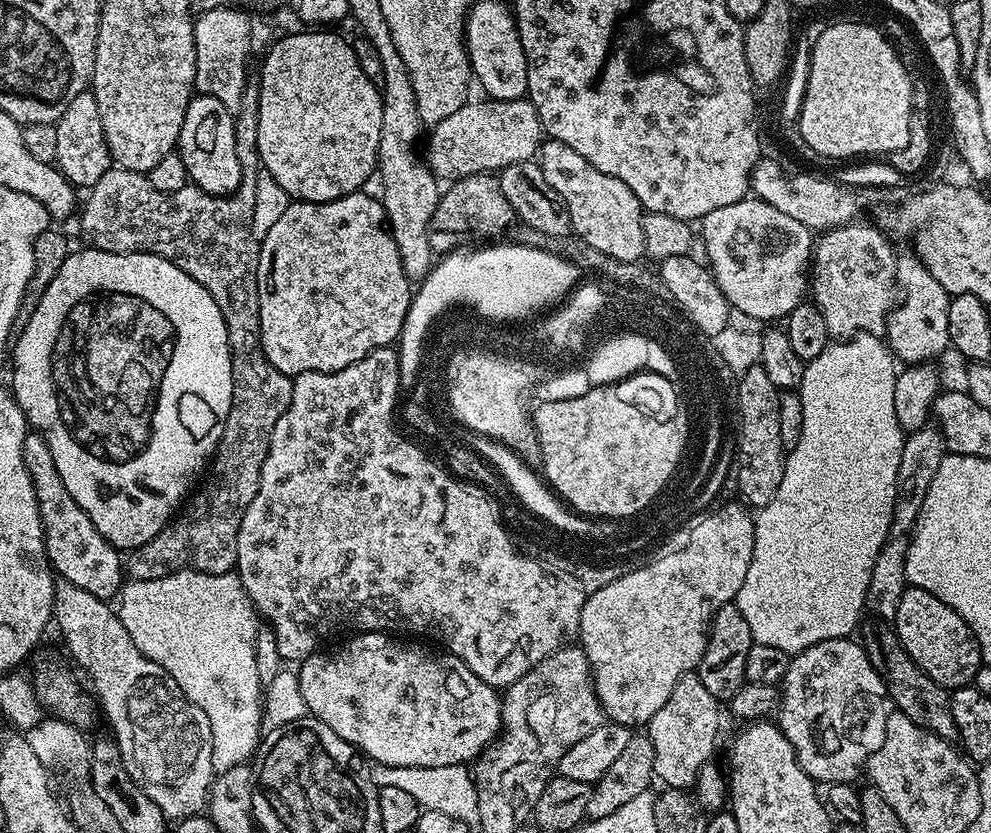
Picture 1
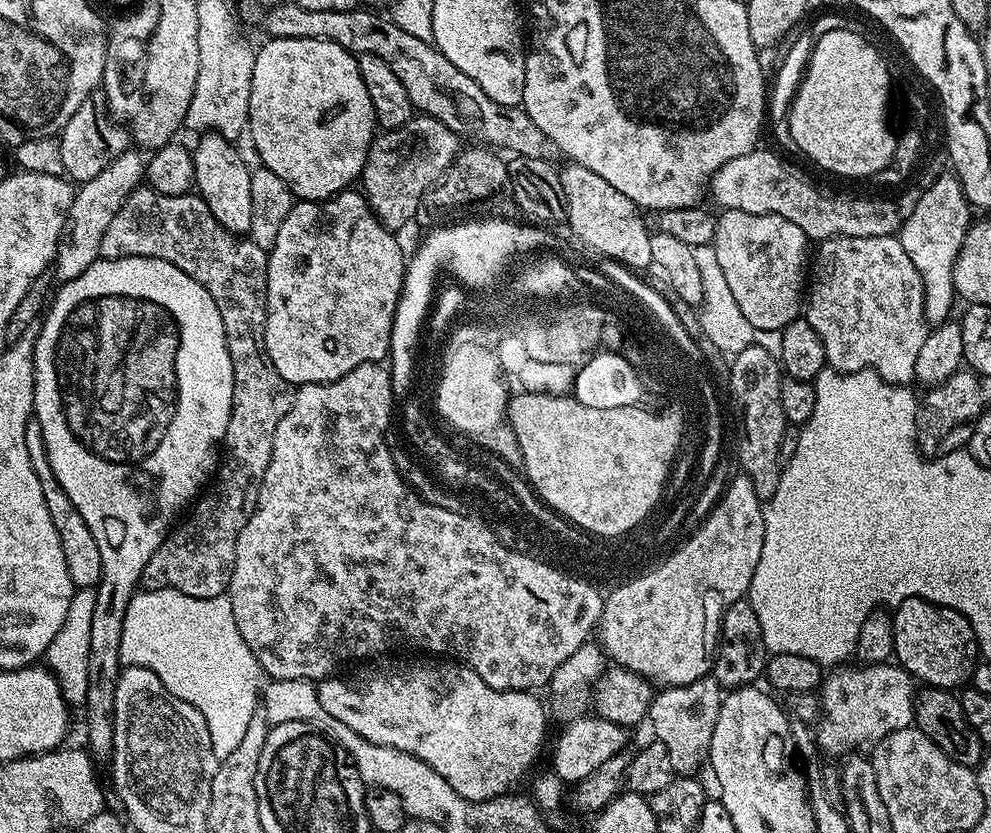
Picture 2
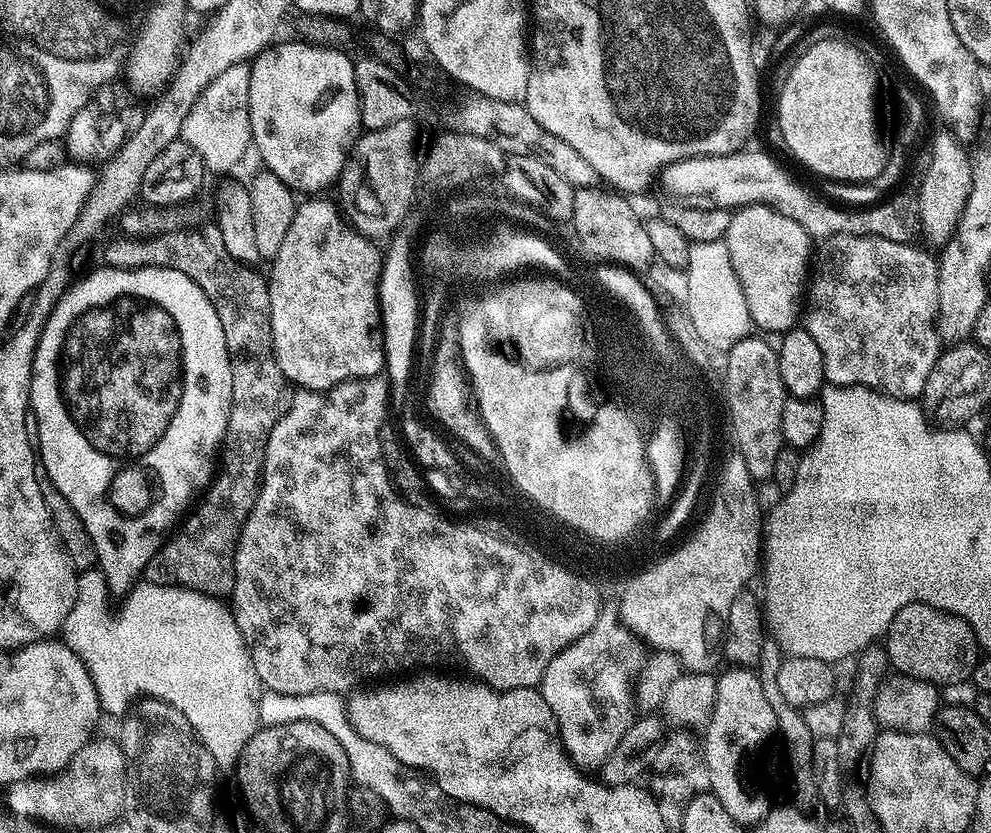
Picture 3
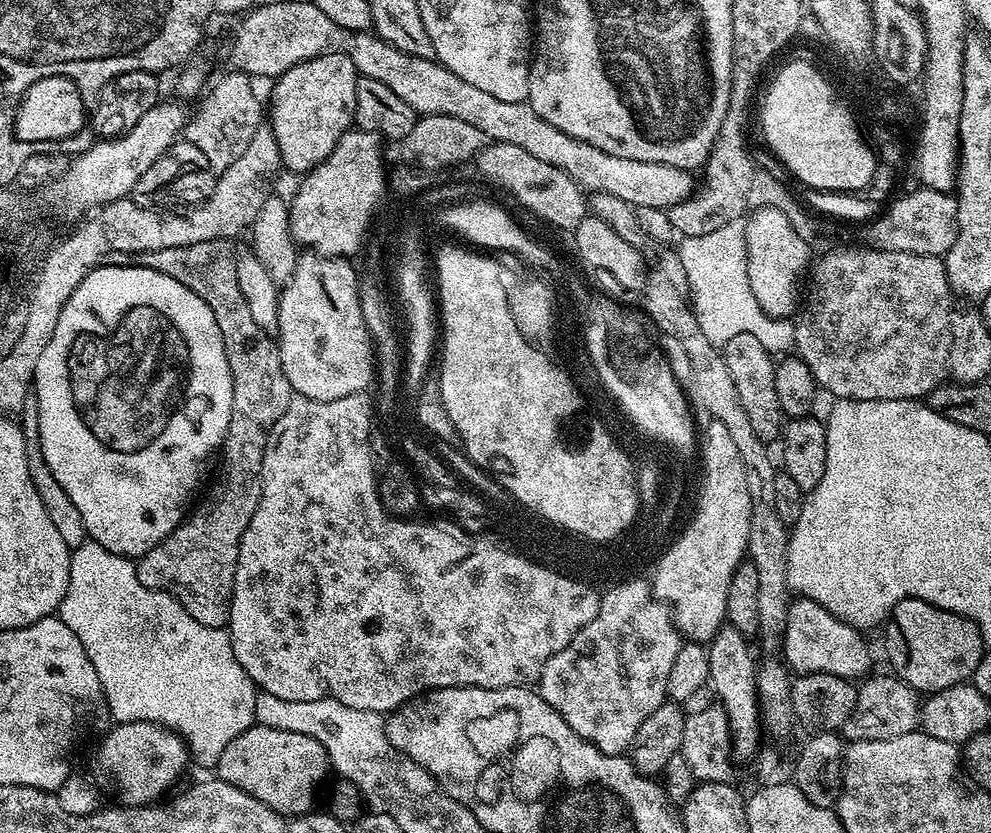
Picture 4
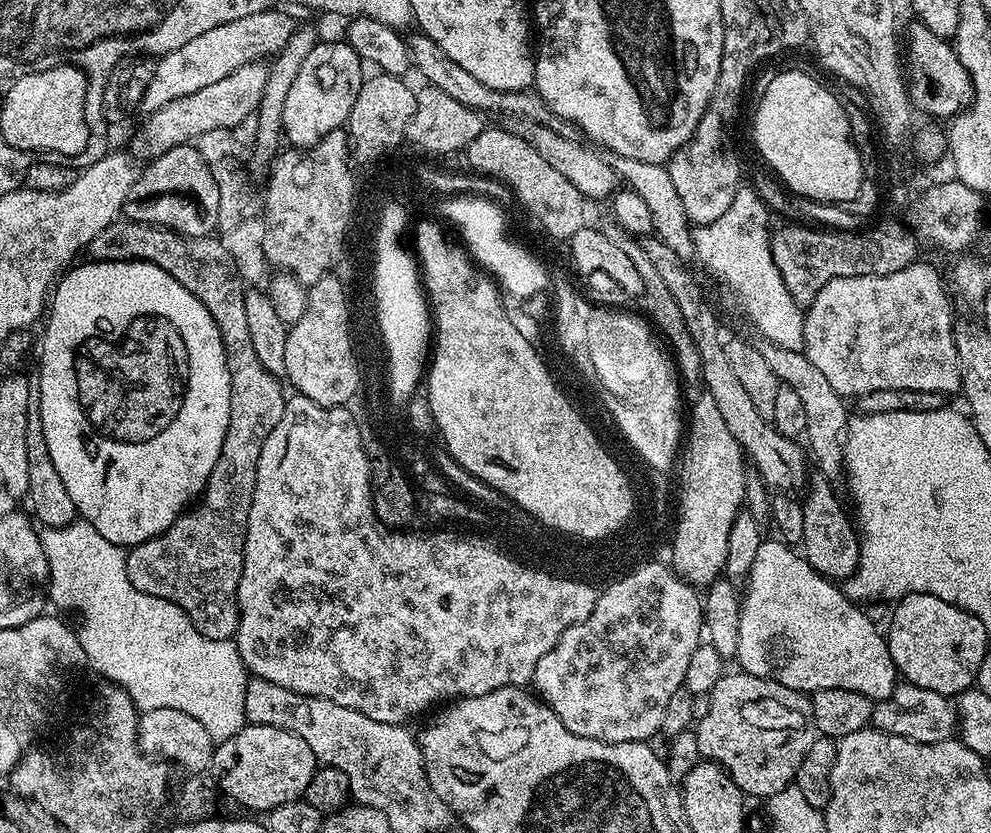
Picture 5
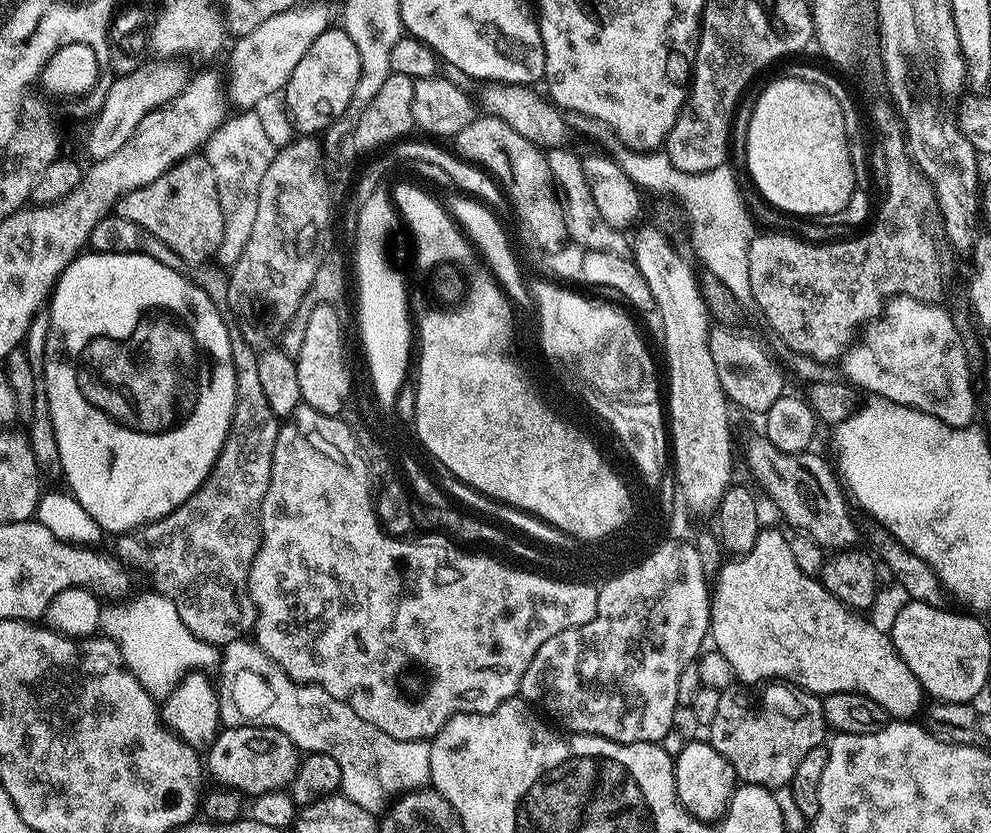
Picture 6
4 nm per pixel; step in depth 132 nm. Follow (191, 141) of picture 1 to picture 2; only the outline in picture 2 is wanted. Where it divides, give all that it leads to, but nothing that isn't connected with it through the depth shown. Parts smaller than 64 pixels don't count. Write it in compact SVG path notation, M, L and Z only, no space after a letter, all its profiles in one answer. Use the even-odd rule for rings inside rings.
M205 132L191 149L194 162L195 191L210 206L210 214L226 231L233 234L247 234L250 230L250 178L249 165L244 165L242 157L236 153L237 145L216 132Z

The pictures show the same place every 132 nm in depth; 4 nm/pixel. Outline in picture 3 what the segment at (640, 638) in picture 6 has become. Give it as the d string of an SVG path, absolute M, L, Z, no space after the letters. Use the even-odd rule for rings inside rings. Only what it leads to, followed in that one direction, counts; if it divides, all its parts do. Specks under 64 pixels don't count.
M605 607L598 614L598 622L594 622L594 626L590 626L590 630L582 634L582 638L578 638L568 648L563 648L554 657L550 666L546 666L546 674L538 685L538 691L544 695L545 702L558 722L568 757L581 770L603 769L606 758L610 758L610 754L618 750L618 742L622 742L626 730L630 730L632 723L637 720L638 692L634 685L650 659L650 652L644 641L624 624L619 611L612 608Z

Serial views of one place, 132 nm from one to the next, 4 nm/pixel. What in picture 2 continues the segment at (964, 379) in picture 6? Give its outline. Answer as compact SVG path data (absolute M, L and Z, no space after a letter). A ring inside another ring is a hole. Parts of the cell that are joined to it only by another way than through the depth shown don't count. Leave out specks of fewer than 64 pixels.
M835 236L819 241L810 268L810 283L806 288L806 318L826 350L827 367L835 372L877 372L891 384L911 385L915 381L918 350L930 331L924 318L924 287L922 274L910 262L910 254L902 250L896 236L882 238L850 238Z

